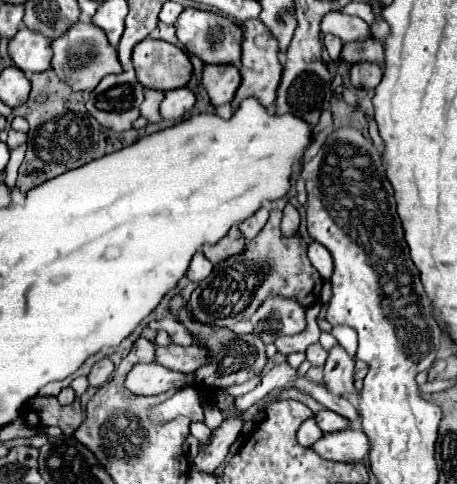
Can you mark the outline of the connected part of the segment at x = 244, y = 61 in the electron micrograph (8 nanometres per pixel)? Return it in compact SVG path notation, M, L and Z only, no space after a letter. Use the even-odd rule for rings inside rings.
M259 19L243 23L243 41L241 41L241 79L243 81L231 101L233 109L237 109L245 97L257 97L263 107L267 107L267 109L273 107L275 97L277 97L279 79L281 79L281 69L283 69L277 53L279 53L277 41L273 39L269 29Z

